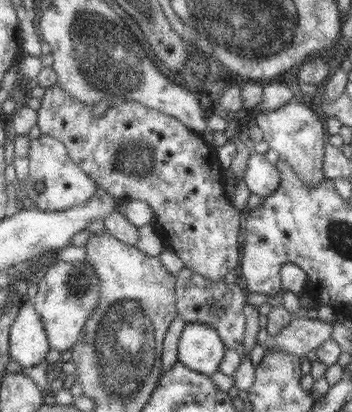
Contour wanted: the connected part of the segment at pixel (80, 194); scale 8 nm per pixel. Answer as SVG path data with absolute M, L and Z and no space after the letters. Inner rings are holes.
M41 134L38 139L32 139L30 150L30 175L26 181L29 204L43 210L62 211L74 206L84 205L93 198L98 184L80 166L73 162L68 147L53 135ZM39 182L46 183L43 190L39 190Z

